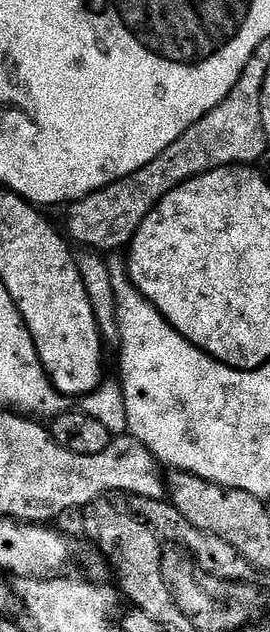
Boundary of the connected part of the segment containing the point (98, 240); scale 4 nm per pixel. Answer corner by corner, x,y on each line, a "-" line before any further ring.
207,114
202,116
202,120
195,122
182,137
174,140
170,148
166,148
154,160
150,160
150,164
138,168
138,172
71,203
67,207
67,237
88,250
116,250
119,246
127,247
135,236
136,229
154,205
153,199
144,198
144,194
168,194
181,182
211,170
212,118

